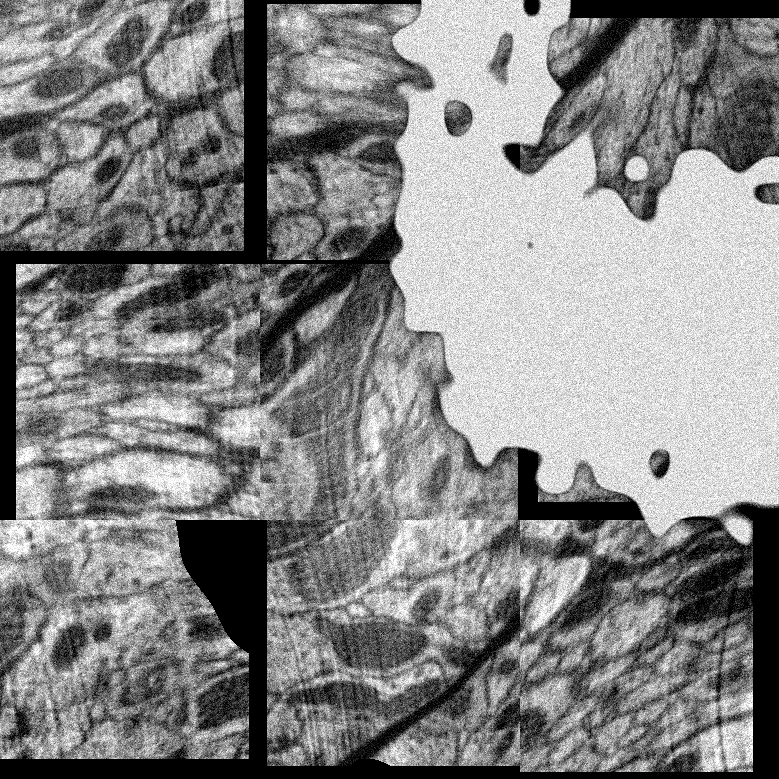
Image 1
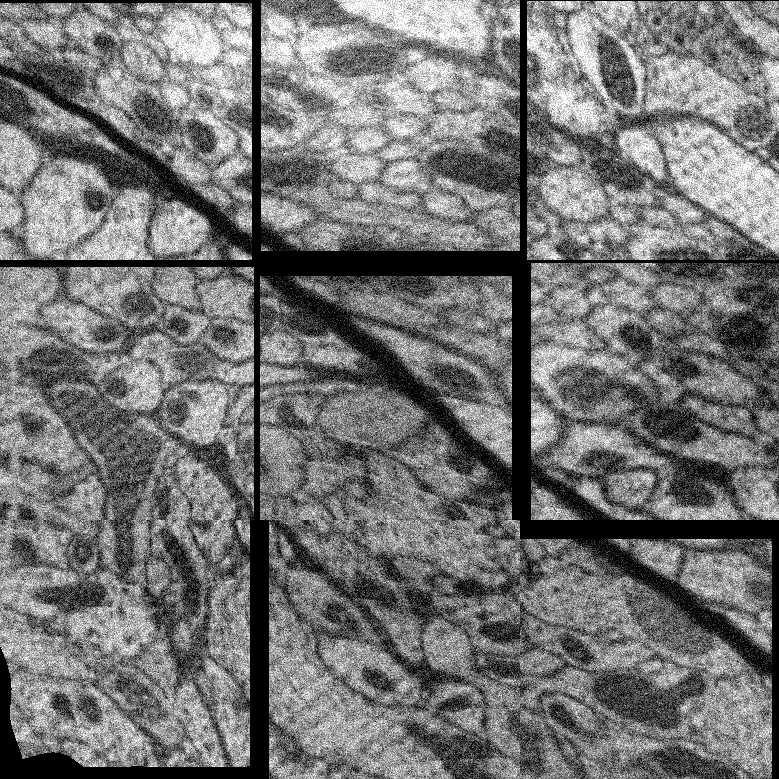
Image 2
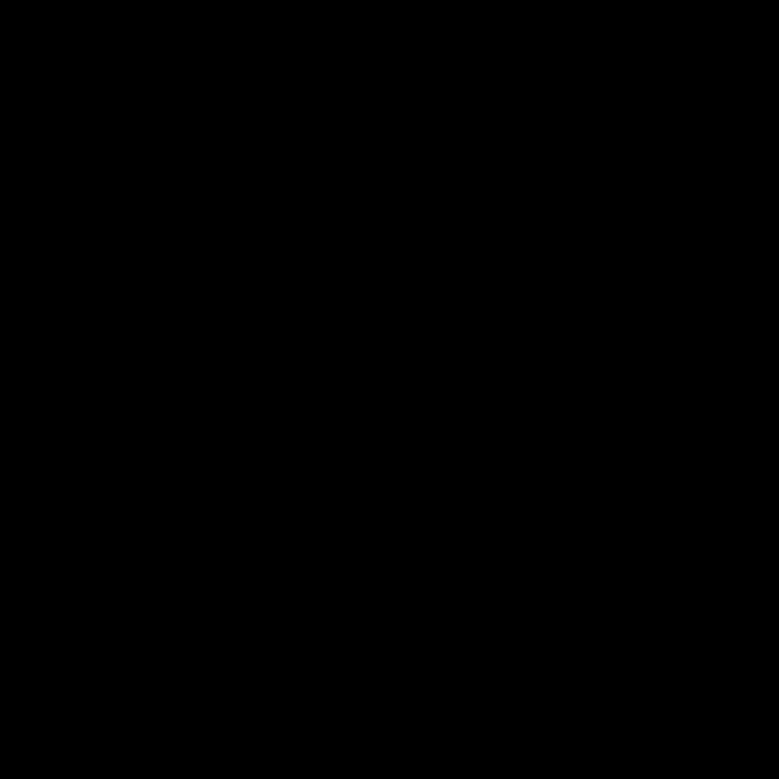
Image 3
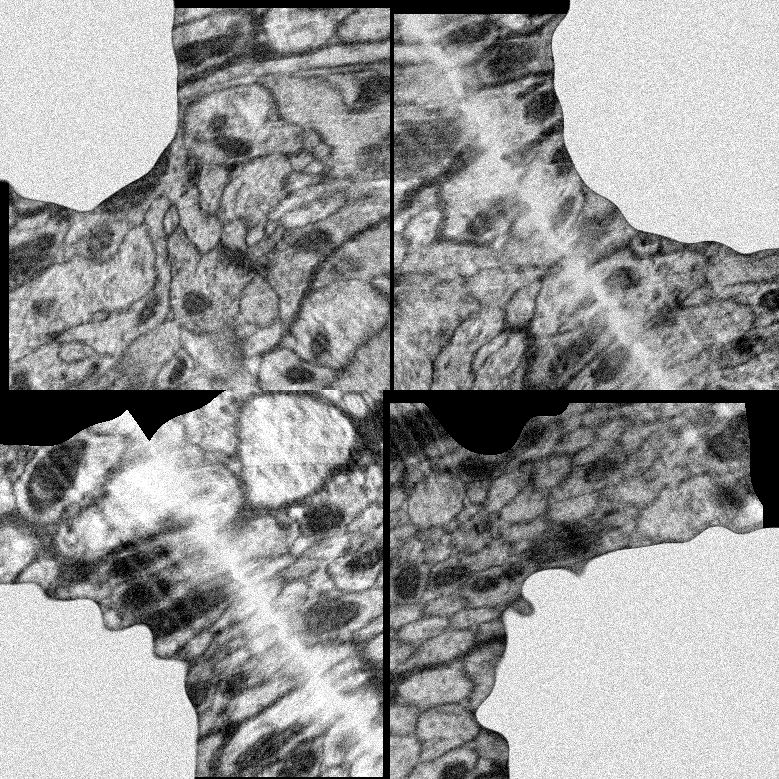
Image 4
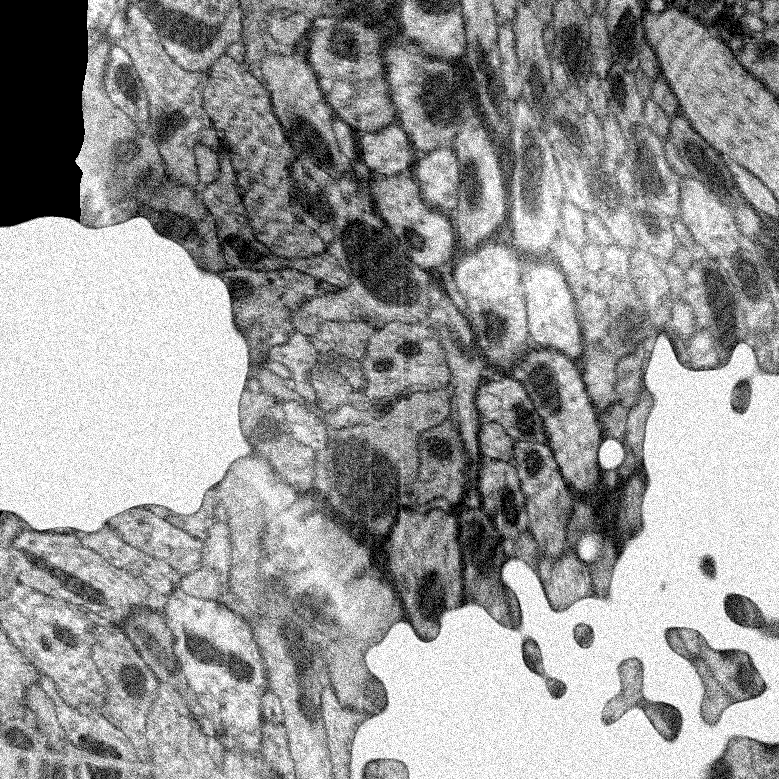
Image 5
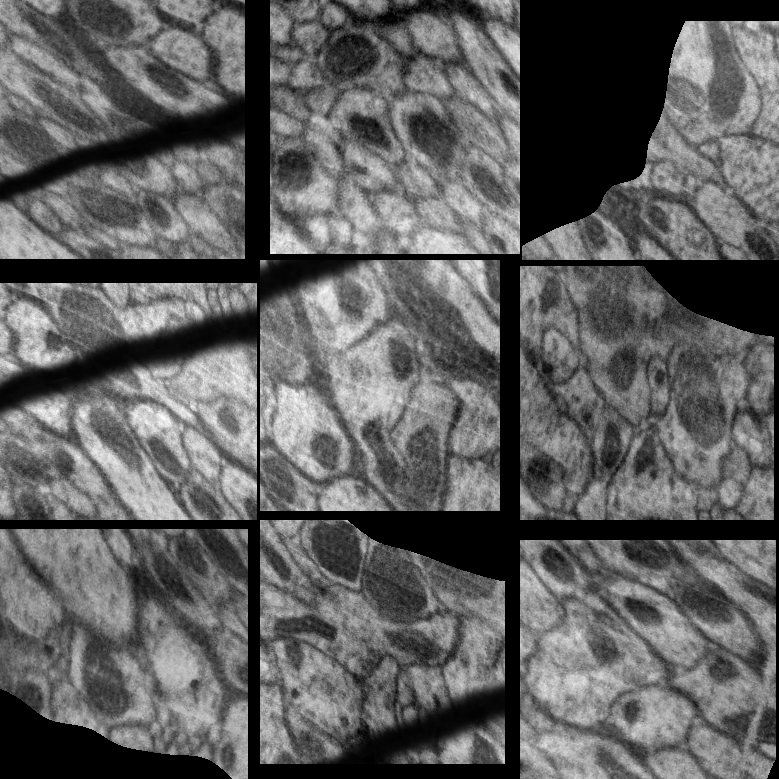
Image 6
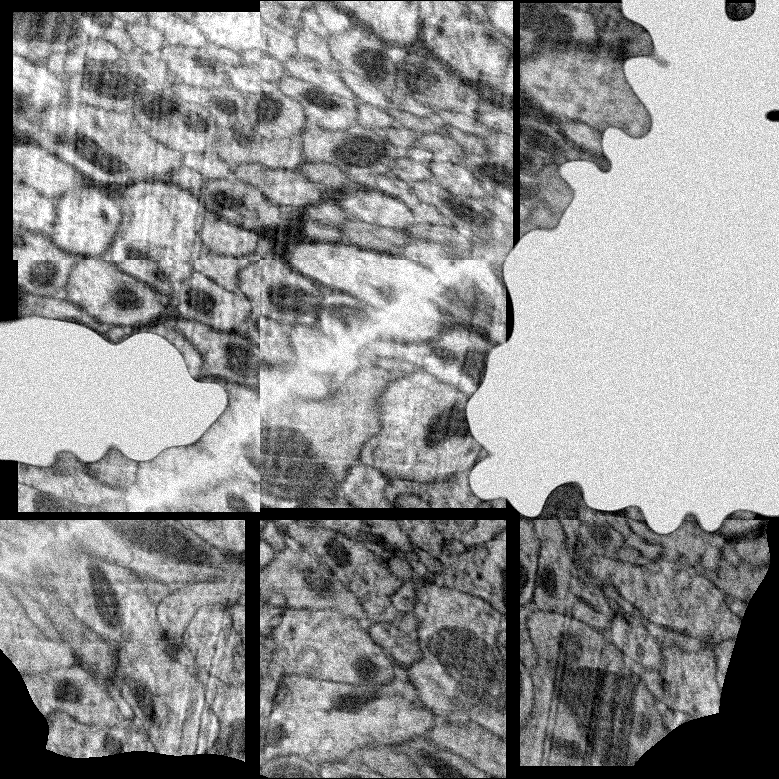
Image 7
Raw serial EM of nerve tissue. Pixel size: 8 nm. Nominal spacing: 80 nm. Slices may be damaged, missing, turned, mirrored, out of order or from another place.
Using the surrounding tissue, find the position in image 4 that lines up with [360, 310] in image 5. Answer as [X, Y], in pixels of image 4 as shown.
[184, 181]

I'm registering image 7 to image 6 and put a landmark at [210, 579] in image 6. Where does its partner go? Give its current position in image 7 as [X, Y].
[494, 148]

